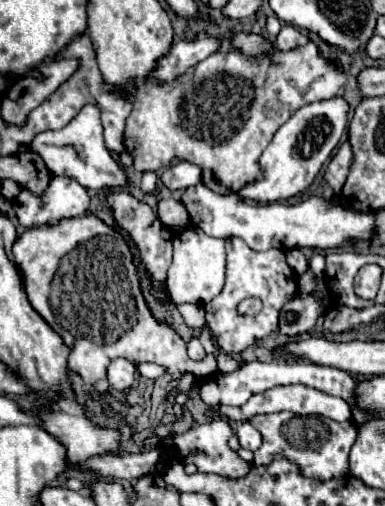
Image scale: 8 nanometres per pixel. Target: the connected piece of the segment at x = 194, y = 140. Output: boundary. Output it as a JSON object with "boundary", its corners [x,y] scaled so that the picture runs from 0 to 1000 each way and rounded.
{"boundary":[[[800,85],[779,97],[758,101],[717,101],[701,113],[644,117],[613,101],[597,105],[551,105],[504,136],[468,148],[457,160],[436,168],[405,168],[374,160],[358,172],[358,188],[348,200],[348,215],[327,239],[322,287],[327,298],[348,314],[348,334],[358,338],[416,338],[436,330],[447,314],[499,318],[525,330],[525,362],[540,366],[556,381],[608,381],[634,366],[681,354],[681,334],[670,314],[717,255],[758,231],[779,208],[800,208],[810,200],[836,200],[868,192],[878,176],[899,164],[899,144],[878,136],[868,121],[852,121],[831,109],[821,85]]]}

